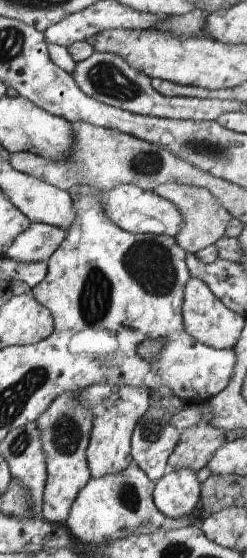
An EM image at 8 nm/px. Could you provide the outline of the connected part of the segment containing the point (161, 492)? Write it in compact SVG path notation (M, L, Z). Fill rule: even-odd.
M192 468L172 470L156 482L153 489L155 506L174 519L189 516L199 506L200 483Z

